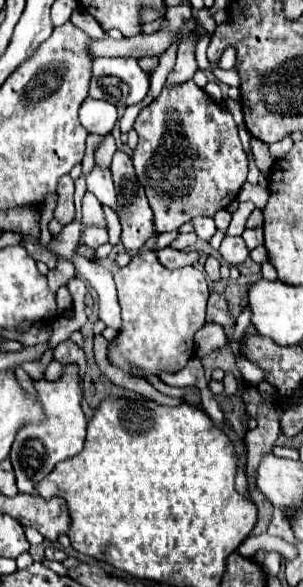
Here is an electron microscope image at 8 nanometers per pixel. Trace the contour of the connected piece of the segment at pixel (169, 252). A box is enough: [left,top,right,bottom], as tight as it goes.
[157,247,199,267]

